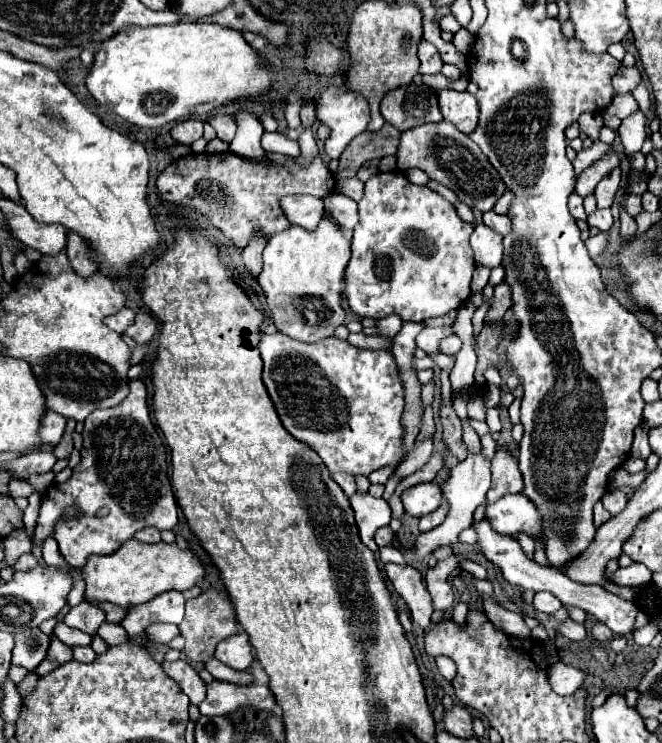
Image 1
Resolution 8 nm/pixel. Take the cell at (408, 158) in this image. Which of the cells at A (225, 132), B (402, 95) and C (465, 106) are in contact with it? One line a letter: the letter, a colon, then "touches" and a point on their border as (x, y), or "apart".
A: apart
B: touches (422, 124)
C: touches (456, 127)

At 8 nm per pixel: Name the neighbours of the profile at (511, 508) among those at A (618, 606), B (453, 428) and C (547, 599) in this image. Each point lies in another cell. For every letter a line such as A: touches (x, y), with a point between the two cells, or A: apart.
A: touches (496, 530)
B: apart
C: apart

